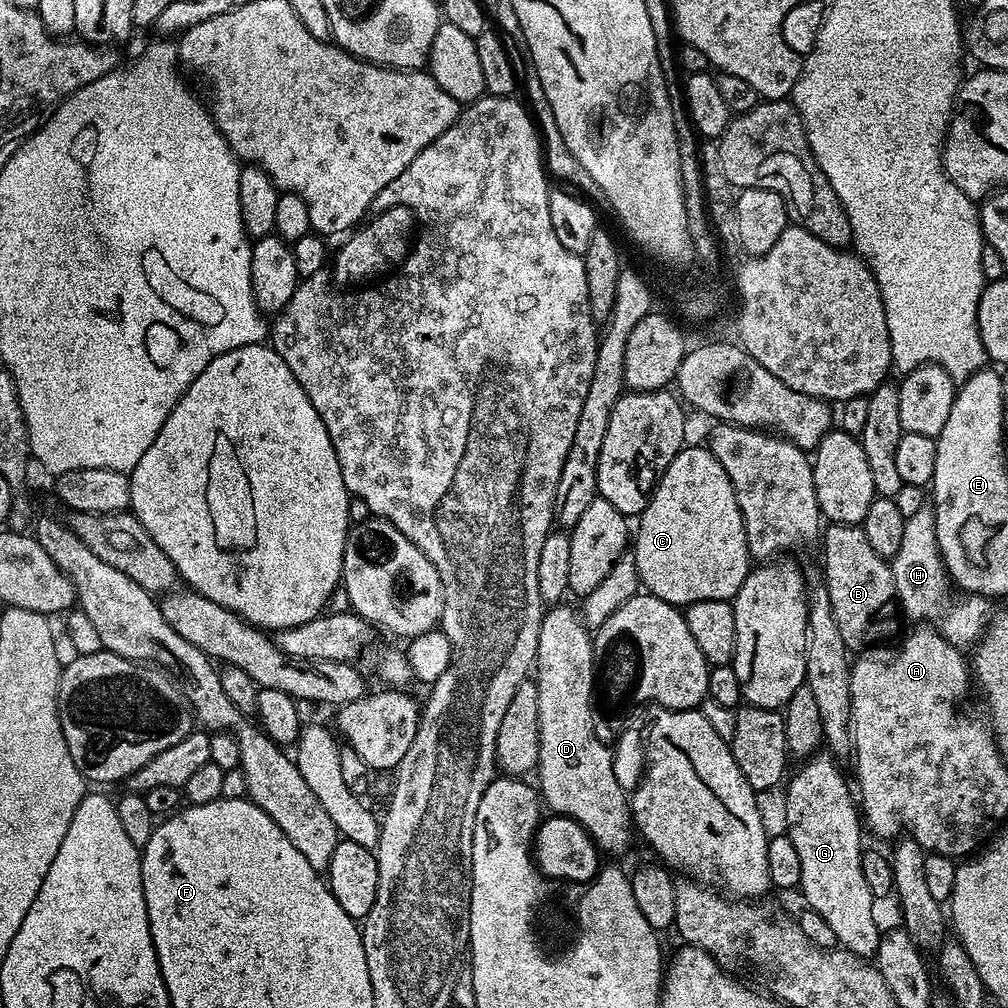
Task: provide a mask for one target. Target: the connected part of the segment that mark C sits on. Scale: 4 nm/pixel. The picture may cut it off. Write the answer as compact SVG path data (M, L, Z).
M685 446L680 449L678 455L670 462L668 469L657 480L651 496L648 497L646 510L640 513L638 517L638 523L640 525L637 528L635 525L634 528L634 548L636 544L634 555L638 566L638 574L640 575L640 583L651 595L677 606L687 606L698 602L706 602L707 600L731 601L738 594L742 582L746 582L750 571L750 557L742 510L738 506L738 498L734 494L734 486L730 482L730 478L726 474L726 470L722 470L722 462L718 462L718 458L714 458L714 454L707 447L691 448L691 446Z

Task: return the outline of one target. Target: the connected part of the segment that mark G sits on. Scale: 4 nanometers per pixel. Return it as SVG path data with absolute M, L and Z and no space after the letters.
M821 750L805 759L804 764L800 768L800 772L796 772L787 781L788 793L784 796L784 820L788 823L788 828L786 828L786 834L790 838L790 842L794 842L794 846L798 850L798 859L802 861L802 878L800 879L799 891L804 892L804 900L809 909L818 914L822 914L822 918L826 918L826 922L831 928L834 929L834 934L836 935L836 942L839 947L843 948L845 952L852 952L855 956L861 958L872 958L875 957L876 947L880 941L882 935L881 929L876 929L876 912L872 909L872 904L874 904L874 898L870 894L870 886L866 886L866 878L862 874L862 843L860 844L860 828L862 829L862 816L858 811L857 801L854 799L853 789L850 787L848 789L848 784L844 781L844 776L840 773L840 768L838 765L837 757L835 755L829 754L827 751Z

